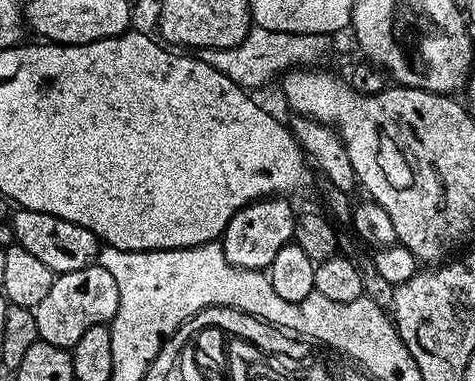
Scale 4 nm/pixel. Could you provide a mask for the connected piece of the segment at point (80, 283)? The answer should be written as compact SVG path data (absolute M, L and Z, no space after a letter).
M103 264L79 268L79 272L56 275L47 297L39 300L33 310L38 339L47 344L71 348L83 336L83 332L87 332L87 328L112 323L119 308L120 293L121 289L115 288L115 276L111 276Z

